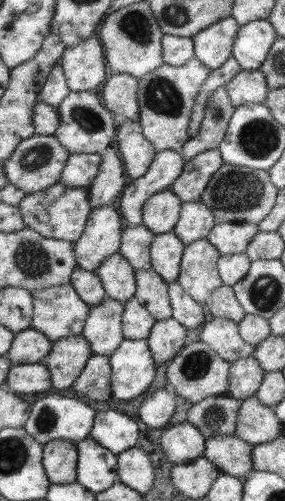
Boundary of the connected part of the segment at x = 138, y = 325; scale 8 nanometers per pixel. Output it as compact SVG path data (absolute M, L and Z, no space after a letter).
M134 296L126 303L126 311L123 315L124 335L127 339L145 340L149 338L156 318Z

